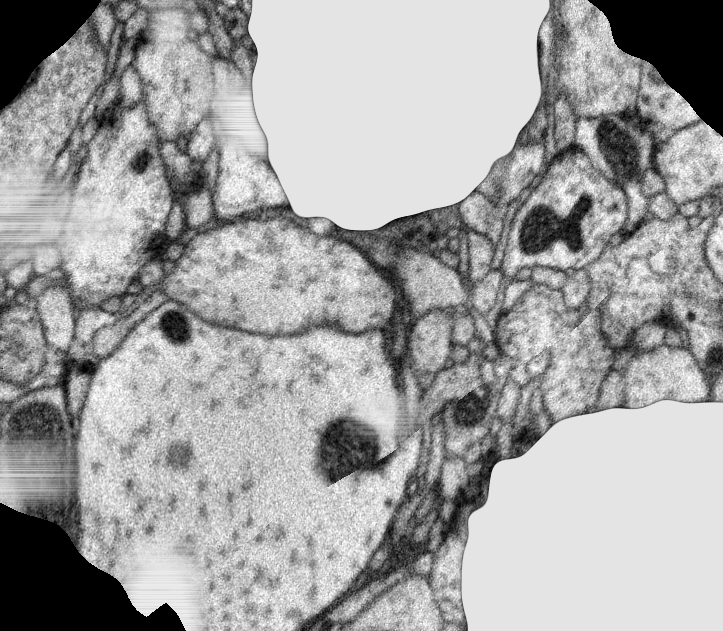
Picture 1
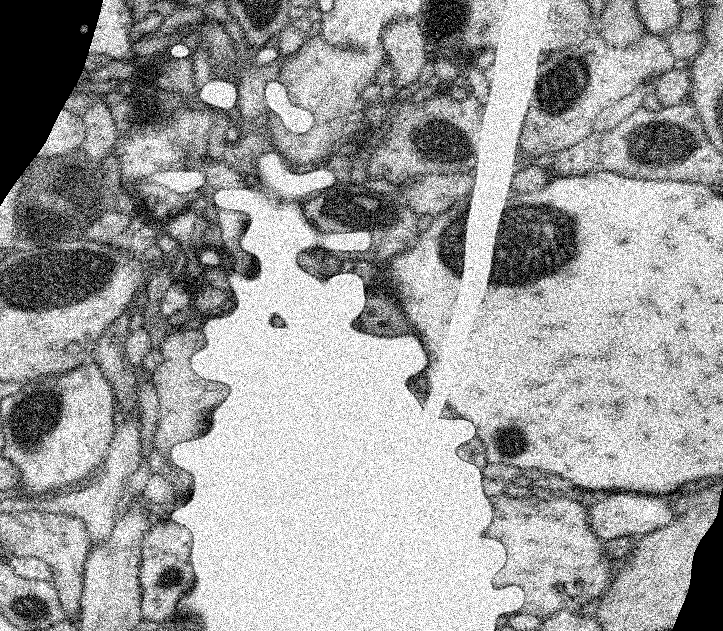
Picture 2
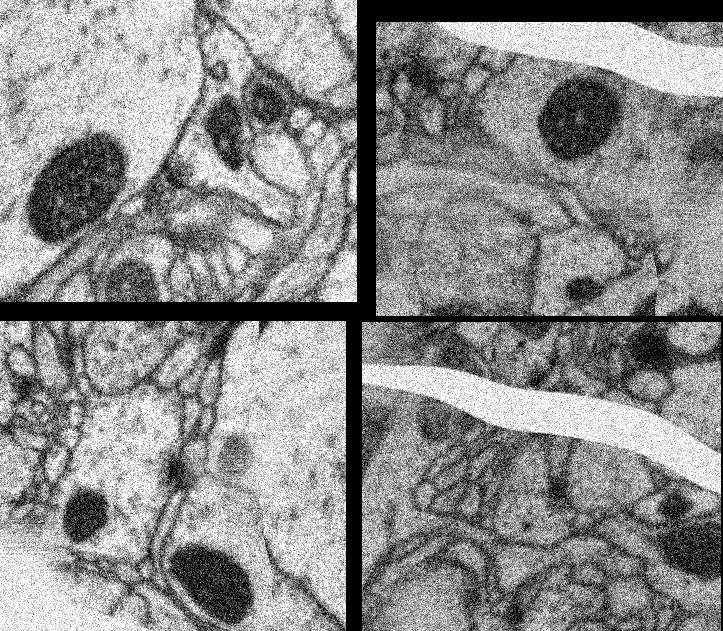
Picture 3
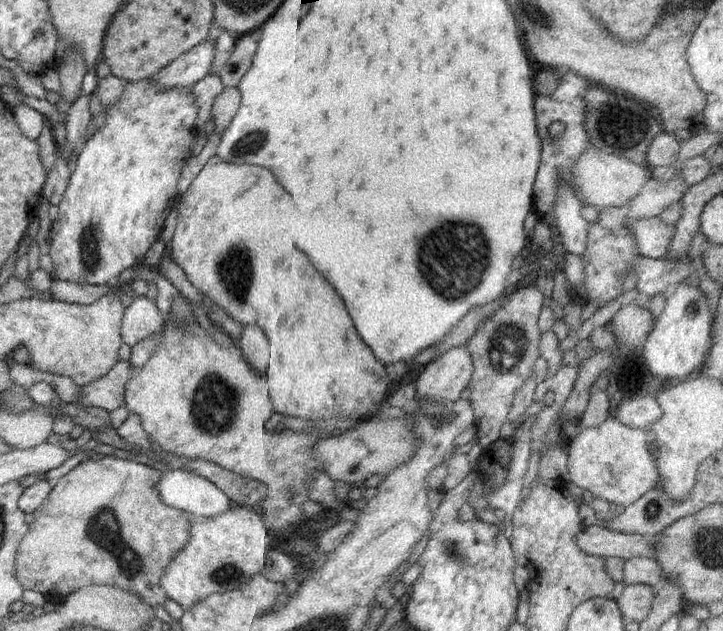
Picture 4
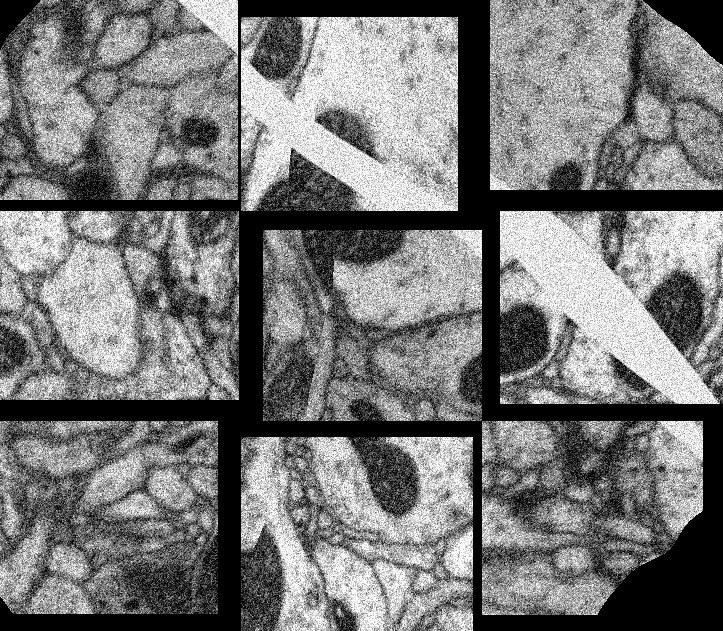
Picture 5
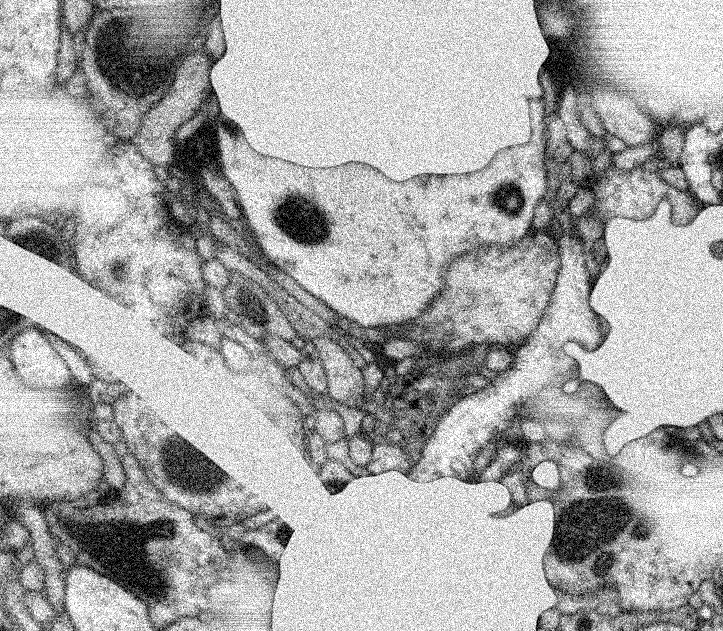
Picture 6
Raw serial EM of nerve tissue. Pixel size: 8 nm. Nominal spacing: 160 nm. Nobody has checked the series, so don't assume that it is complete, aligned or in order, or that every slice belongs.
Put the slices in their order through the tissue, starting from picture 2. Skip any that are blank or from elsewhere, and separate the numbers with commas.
2, 5, 3, 4, 1, 6

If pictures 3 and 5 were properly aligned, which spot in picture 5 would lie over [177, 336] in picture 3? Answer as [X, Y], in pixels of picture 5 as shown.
[672, 125]

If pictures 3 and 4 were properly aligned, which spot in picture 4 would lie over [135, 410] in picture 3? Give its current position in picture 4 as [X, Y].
[160, 86]

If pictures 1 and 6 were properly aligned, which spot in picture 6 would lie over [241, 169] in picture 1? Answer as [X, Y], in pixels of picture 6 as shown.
[587, 339]

